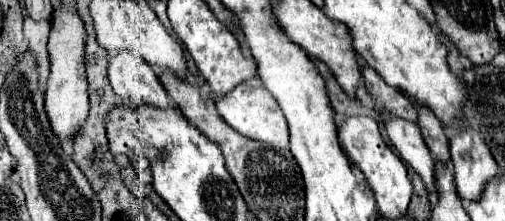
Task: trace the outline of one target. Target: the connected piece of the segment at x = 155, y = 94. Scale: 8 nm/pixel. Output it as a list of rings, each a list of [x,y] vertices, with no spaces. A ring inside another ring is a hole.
[[[130,50],[110,54],[108,78],[114,92],[120,98],[132,100],[132,104],[144,102],[158,108],[170,106],[170,98],[162,88],[154,68],[148,66],[148,62],[142,62],[138,54],[130,54]]]

